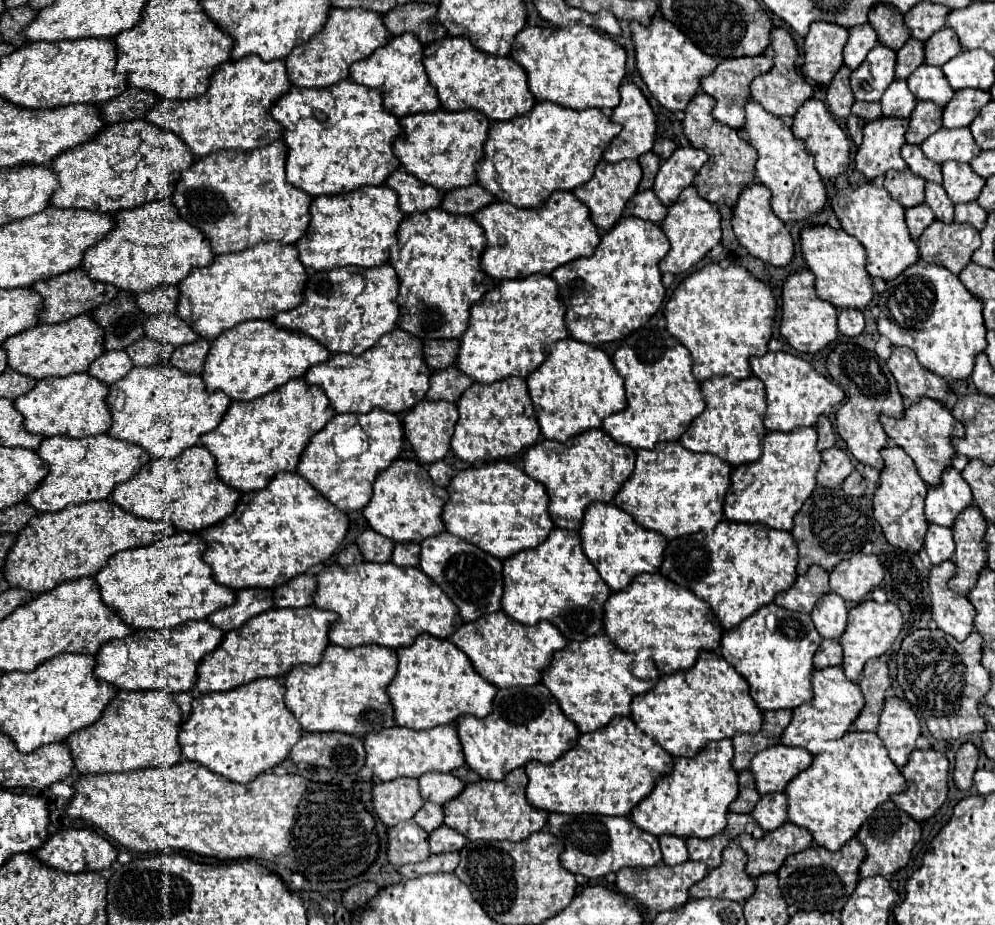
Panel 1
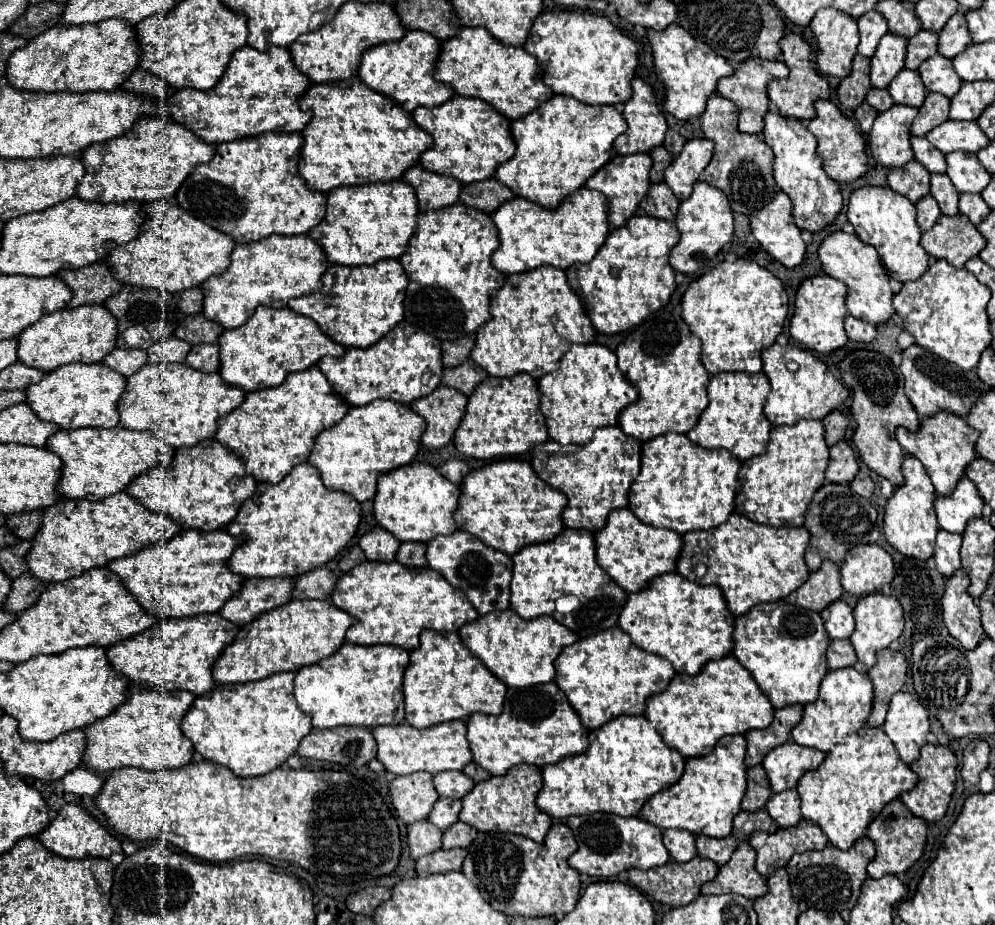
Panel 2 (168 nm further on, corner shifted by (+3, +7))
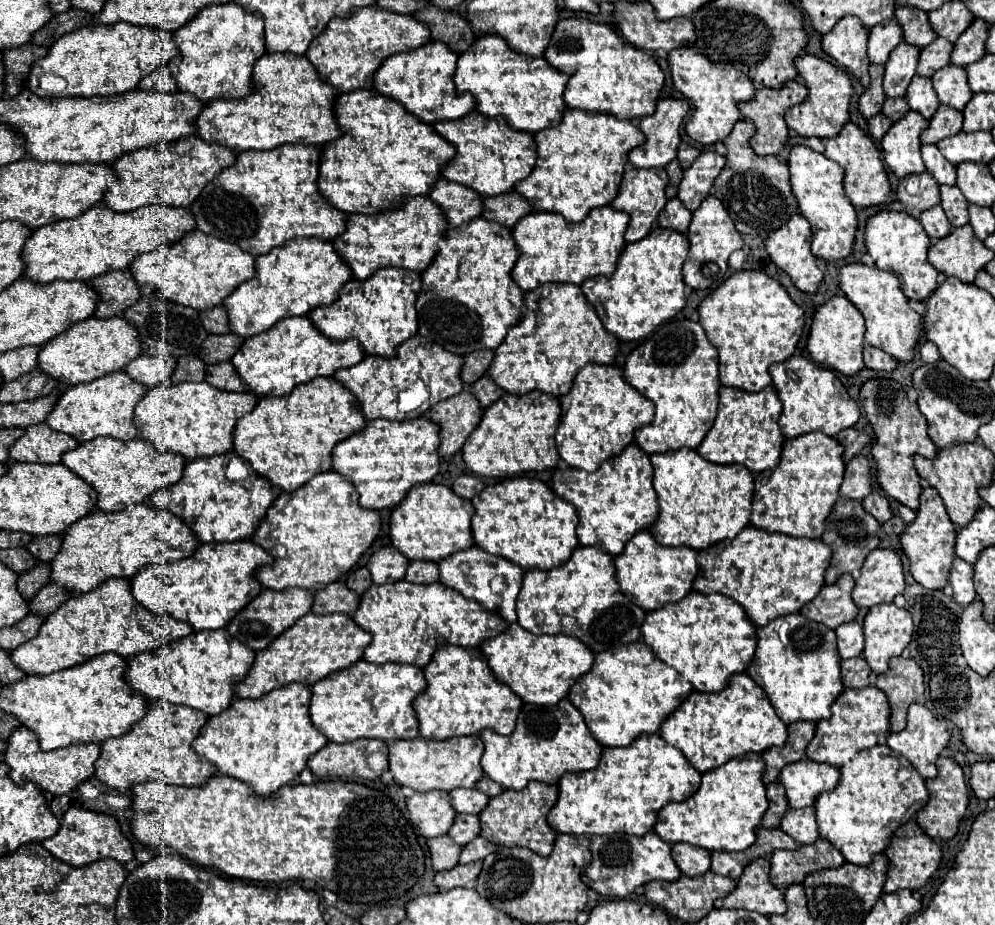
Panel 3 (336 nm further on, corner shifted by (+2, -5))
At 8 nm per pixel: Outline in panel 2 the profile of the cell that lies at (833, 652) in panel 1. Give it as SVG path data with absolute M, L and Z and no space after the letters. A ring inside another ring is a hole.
M829 640L827 666L831 670L845 668L845 666L853 666L855 662L857 662L855 650L853 650L853 646L851 646L849 640Z

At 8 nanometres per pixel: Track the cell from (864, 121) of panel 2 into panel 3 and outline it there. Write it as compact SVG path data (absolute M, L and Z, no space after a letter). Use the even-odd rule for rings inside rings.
M878 114L876 118L870 118L868 120L868 132L876 140L880 140L888 132L890 126L892 126L892 120L888 120L884 114Z

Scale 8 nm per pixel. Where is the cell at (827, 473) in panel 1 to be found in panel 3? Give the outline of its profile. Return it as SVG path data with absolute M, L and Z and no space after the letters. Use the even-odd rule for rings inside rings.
M856 456L846 464L846 474L844 482L840 486L840 496L852 498L852 500L864 500L872 492L872 474L874 466L870 458L866 456Z

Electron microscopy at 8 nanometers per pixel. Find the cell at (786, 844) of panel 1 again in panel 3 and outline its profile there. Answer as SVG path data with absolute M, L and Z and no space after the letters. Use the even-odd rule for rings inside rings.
M820 838L810 846L800 846L798 850L776 850L770 856L770 878L778 890L786 890L792 884L802 884L812 872L842 866L846 860L840 850L836 850L828 840Z

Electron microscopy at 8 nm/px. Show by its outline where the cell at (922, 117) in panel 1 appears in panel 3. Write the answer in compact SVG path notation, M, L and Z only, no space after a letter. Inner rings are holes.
M940 106L938 112L932 116L930 126L922 132L920 140L922 140L922 144L938 144L940 140L944 140L948 136L958 134L962 130L962 122L964 122L964 116L960 110Z

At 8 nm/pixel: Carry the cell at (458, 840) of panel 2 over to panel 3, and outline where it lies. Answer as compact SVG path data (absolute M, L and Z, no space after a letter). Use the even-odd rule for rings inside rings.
M478 836L476 840L472 840L470 844L466 844L462 848L462 854L460 854L460 864L470 864L470 862L476 862L476 860L484 860L488 854L492 854L496 850L496 844L492 844L490 840Z

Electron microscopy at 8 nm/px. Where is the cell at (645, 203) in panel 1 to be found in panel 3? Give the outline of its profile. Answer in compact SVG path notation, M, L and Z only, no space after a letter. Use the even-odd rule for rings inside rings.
M668 200L664 210L658 216L658 224L664 228L672 228L678 232L686 232L692 220L692 212L680 204L680 200Z

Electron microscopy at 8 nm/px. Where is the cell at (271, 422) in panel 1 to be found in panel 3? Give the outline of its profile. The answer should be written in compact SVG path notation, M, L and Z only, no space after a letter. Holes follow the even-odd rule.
M316 378L308 384L296 386L288 396L264 396L260 398L254 412L244 416L236 430L234 430L234 452L248 460L250 466L276 486L280 486L284 492L294 492L296 488L304 486L314 474L332 470L332 448L352 436L354 432L362 430L366 426L366 418L362 414L360 402L356 396L340 386L334 378Z

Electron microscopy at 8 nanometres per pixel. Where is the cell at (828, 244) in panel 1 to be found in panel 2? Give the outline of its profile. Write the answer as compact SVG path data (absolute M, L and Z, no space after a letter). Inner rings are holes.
M837 230L821 242L817 254L823 264L823 272L835 280L841 280L847 286L845 304L847 304L847 310L851 316L865 320L873 326L877 326L893 316L893 306L891 306L893 290L889 288L889 276L885 274L885 268L877 256L875 248L863 244L857 234L847 234L847 232Z

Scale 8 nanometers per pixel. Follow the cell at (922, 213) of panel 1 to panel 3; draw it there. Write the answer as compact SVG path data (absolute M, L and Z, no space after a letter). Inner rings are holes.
M934 206L934 208L928 208L920 214L920 222L926 230L926 234L932 238L932 240L940 240L944 236L948 236L952 232L952 224L948 222L942 206Z

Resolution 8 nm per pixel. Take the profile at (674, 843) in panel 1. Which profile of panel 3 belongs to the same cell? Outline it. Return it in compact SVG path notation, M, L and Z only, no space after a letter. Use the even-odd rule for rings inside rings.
M674 844L672 856L682 874L702 876L710 870L710 852L692 844Z

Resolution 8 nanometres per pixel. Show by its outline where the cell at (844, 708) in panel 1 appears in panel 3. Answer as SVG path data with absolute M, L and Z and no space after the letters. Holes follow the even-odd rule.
M846 688L844 694L832 704L832 718L818 722L816 734L808 744L808 758L814 762L824 762L836 768L842 768L856 752L872 748L878 744L878 736L890 734L890 704L888 696L876 688Z

